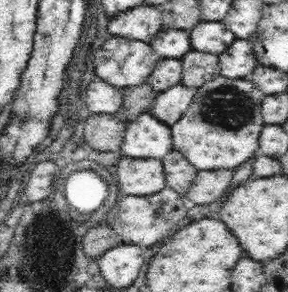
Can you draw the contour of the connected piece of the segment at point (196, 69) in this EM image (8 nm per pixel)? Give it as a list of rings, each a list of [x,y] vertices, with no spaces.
[[[191,49],[182,57],[182,80],[185,87],[197,89],[203,83],[219,77],[219,55]]]

